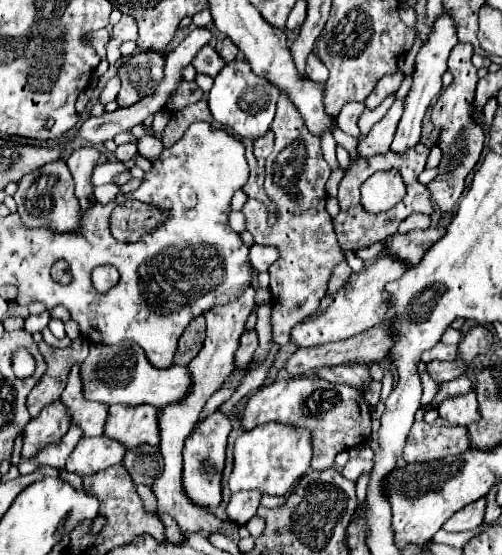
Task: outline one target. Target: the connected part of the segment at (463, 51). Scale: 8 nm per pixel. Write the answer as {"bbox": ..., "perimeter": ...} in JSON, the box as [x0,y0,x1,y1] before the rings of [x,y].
{"bbox":[428,43,484,213],"perimeter":[[[458,43],[448,59],[448,71],[452,73],[452,83],[450,87],[446,87],[434,107],[432,107],[432,121],[434,125],[440,129],[440,149],[442,149],[442,161],[440,161],[440,175],[428,183],[428,189],[432,193],[432,199],[436,203],[438,209],[442,209],[444,213],[454,211],[460,195],[464,193],[464,181],[466,175],[474,169],[474,165],[480,159],[482,147],[484,147],[484,133],[482,127],[474,123],[472,119],[472,99],[474,99],[474,91],[476,91],[476,83],[478,83],[478,75],[476,75],[476,67],[470,61],[472,57],[472,45],[468,43]]]}

